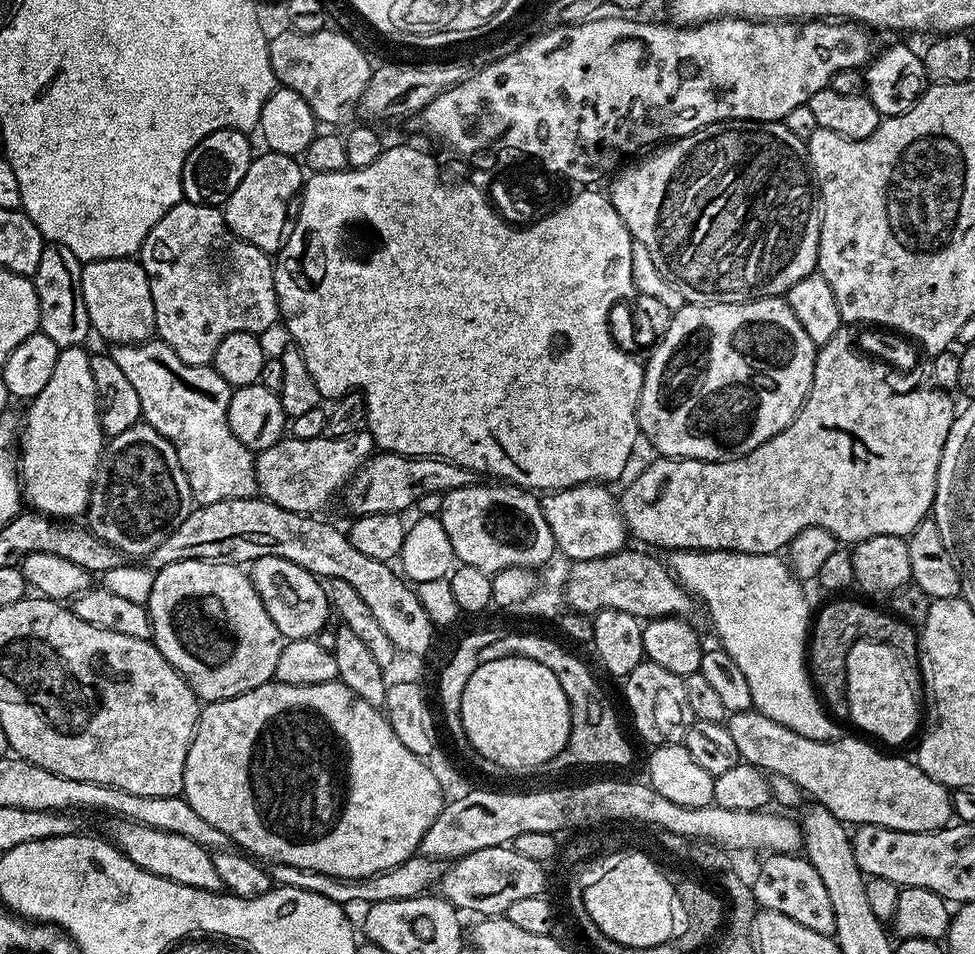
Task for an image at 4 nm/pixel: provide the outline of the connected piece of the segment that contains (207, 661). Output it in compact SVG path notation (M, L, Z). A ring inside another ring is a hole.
M183 560L174 562L170 566L159 569L154 578L154 590L150 590L150 598L147 605L148 616L152 619L151 641L156 649L186 678L186 682L194 690L194 694L199 696L201 701L211 702L213 700L225 700L234 698L238 694L246 694L258 686L269 683L276 675L278 666L278 654L282 654L282 646L286 637L274 626L270 614L266 614L266 606L262 606L262 598L258 598L258 590L252 585L251 575L239 564L225 564L214 560Z

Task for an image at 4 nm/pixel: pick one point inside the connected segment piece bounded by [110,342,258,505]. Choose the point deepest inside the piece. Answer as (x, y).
(188, 405)

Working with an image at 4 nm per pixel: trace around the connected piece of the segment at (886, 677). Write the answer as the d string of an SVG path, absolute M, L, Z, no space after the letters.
M860 640L846 658L848 716L862 731L869 732L864 734L877 736L872 737L877 741L904 744L916 732L916 696L904 667L905 661L896 649L877 640Z

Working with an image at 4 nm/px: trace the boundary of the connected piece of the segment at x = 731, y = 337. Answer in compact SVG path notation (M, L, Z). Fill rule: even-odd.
M765 298L763 300L747 300L744 304L690 304L677 308L672 313L670 330L660 339L659 344L651 349L648 364L643 365L644 381L640 391L640 405L636 407L636 423L639 431L657 448L659 455L664 458L678 460L739 460L741 456L750 454L750 450L758 450L762 442L774 438L792 419L800 413L804 399L814 378L816 353L818 346L802 330L802 322L794 318L794 310L790 310L787 299Z

